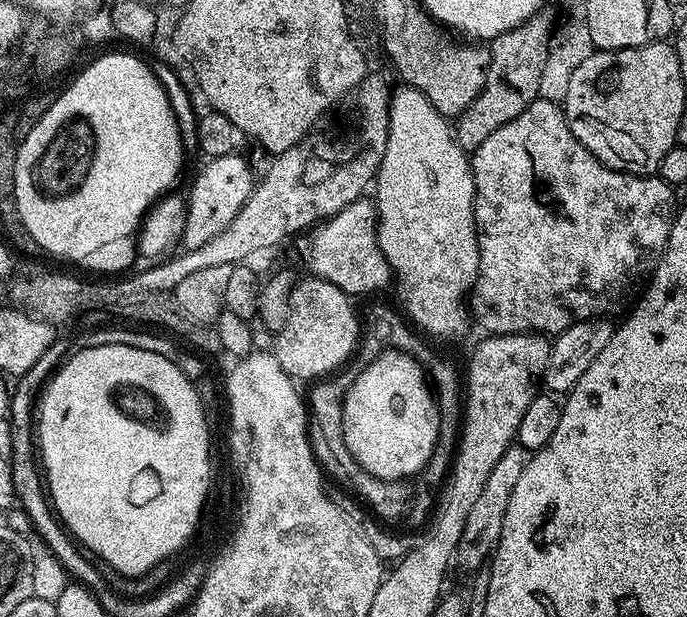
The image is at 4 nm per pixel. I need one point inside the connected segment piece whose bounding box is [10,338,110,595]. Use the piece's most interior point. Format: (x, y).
(30, 485)

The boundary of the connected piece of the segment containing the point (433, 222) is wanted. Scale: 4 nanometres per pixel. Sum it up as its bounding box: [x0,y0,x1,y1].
[374,86,478,340]

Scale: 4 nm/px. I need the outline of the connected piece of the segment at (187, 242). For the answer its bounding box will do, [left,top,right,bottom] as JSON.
[179,154,254,251]

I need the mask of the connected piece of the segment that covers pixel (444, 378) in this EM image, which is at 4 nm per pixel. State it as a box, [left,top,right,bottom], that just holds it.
[310,304,462,530]

